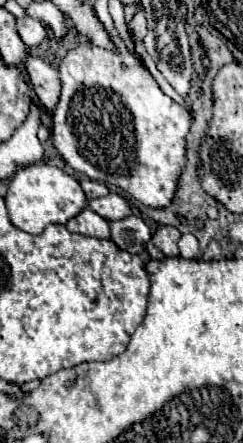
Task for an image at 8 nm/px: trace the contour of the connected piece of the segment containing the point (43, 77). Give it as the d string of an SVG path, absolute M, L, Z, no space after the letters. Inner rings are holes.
M28 55L26 57L26 73L32 83L32 89L36 91L40 103L52 111L56 105L56 99L60 97L60 73L56 67L44 63L40 57Z

